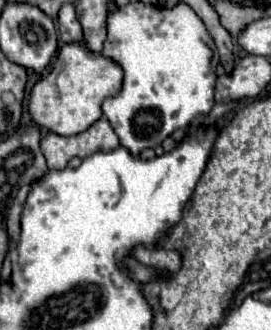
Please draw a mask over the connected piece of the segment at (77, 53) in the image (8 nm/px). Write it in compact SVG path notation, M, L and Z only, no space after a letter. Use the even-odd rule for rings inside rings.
M83 43L63 45L51 71L39 79L29 95L29 115L43 129L57 135L77 135L91 127L101 117L101 103L105 97L113 97L121 89L123 71L117 63L103 55L95 55L85 49Z

